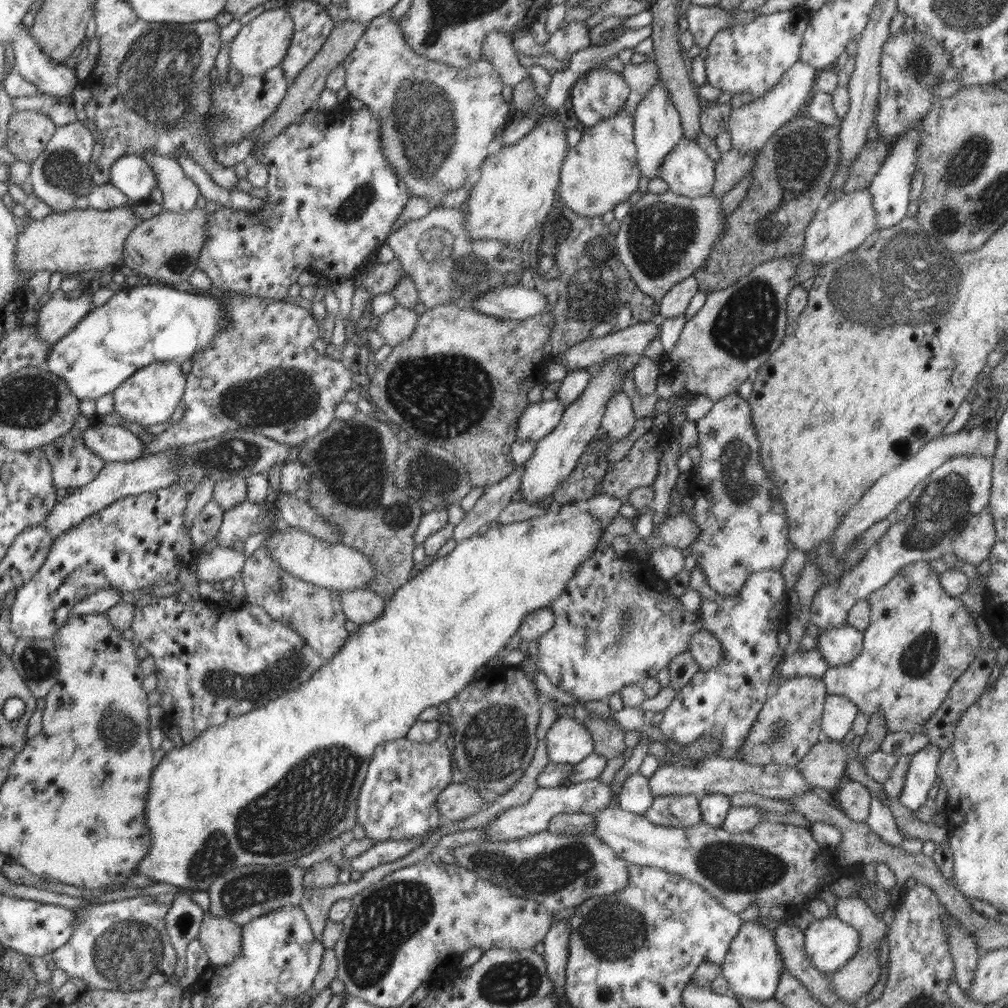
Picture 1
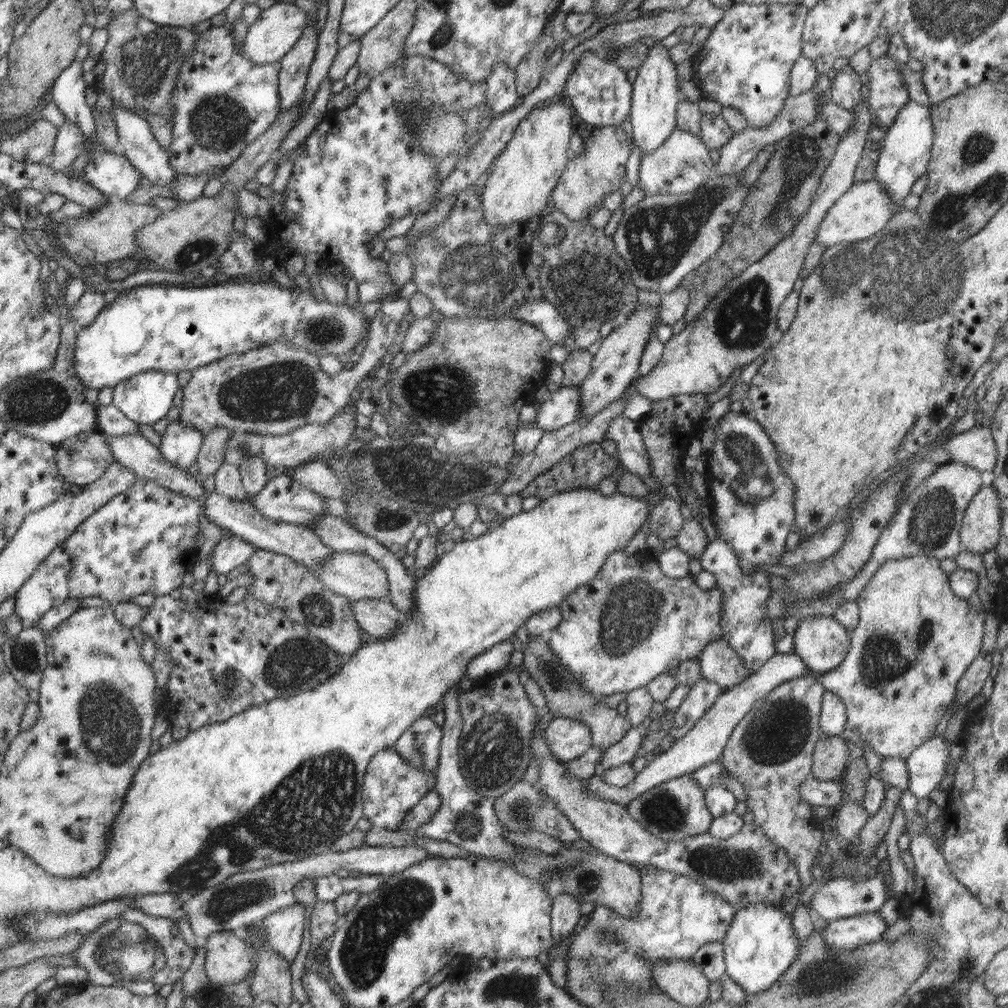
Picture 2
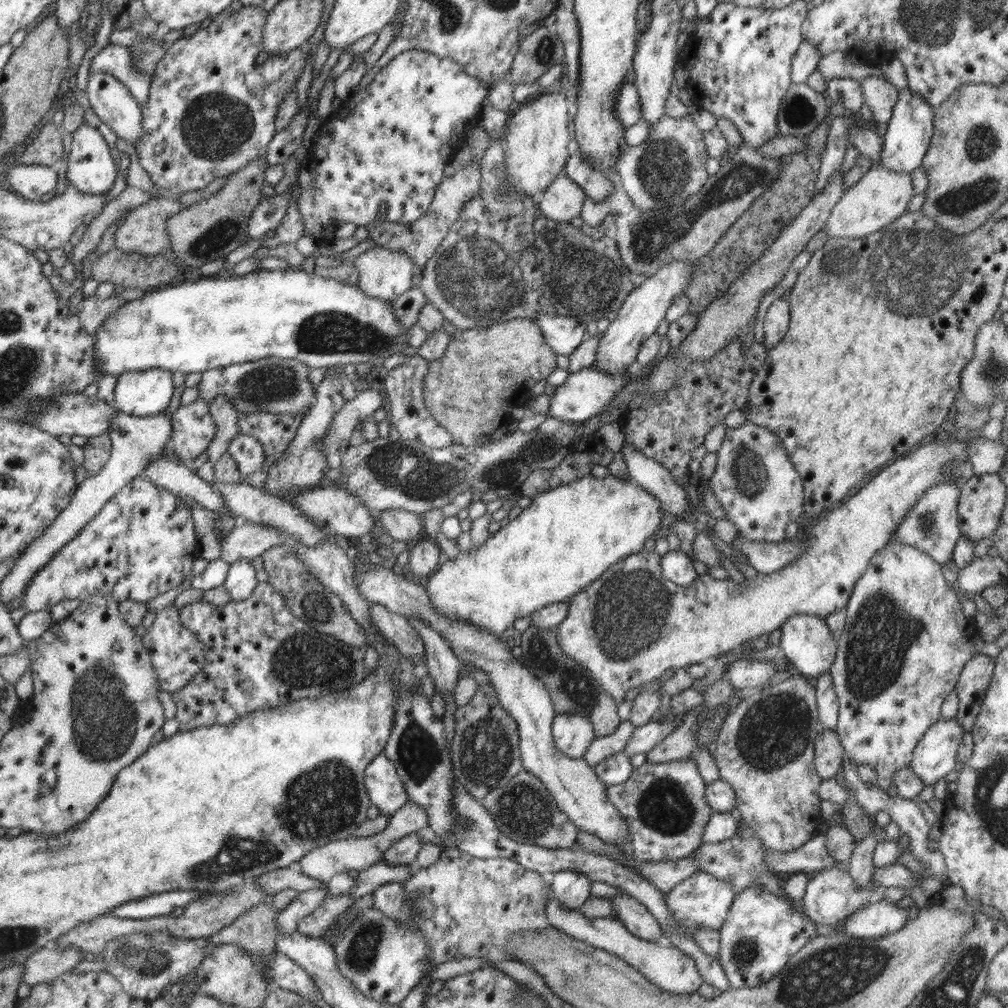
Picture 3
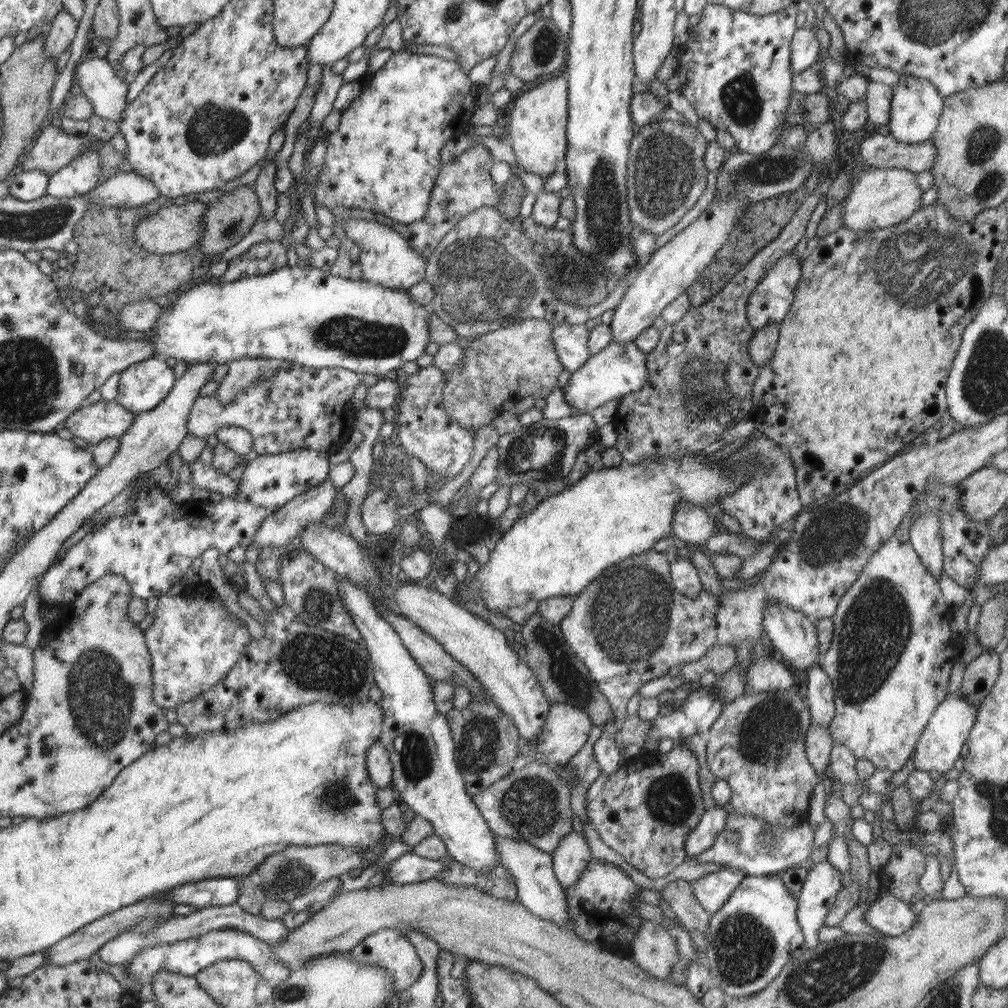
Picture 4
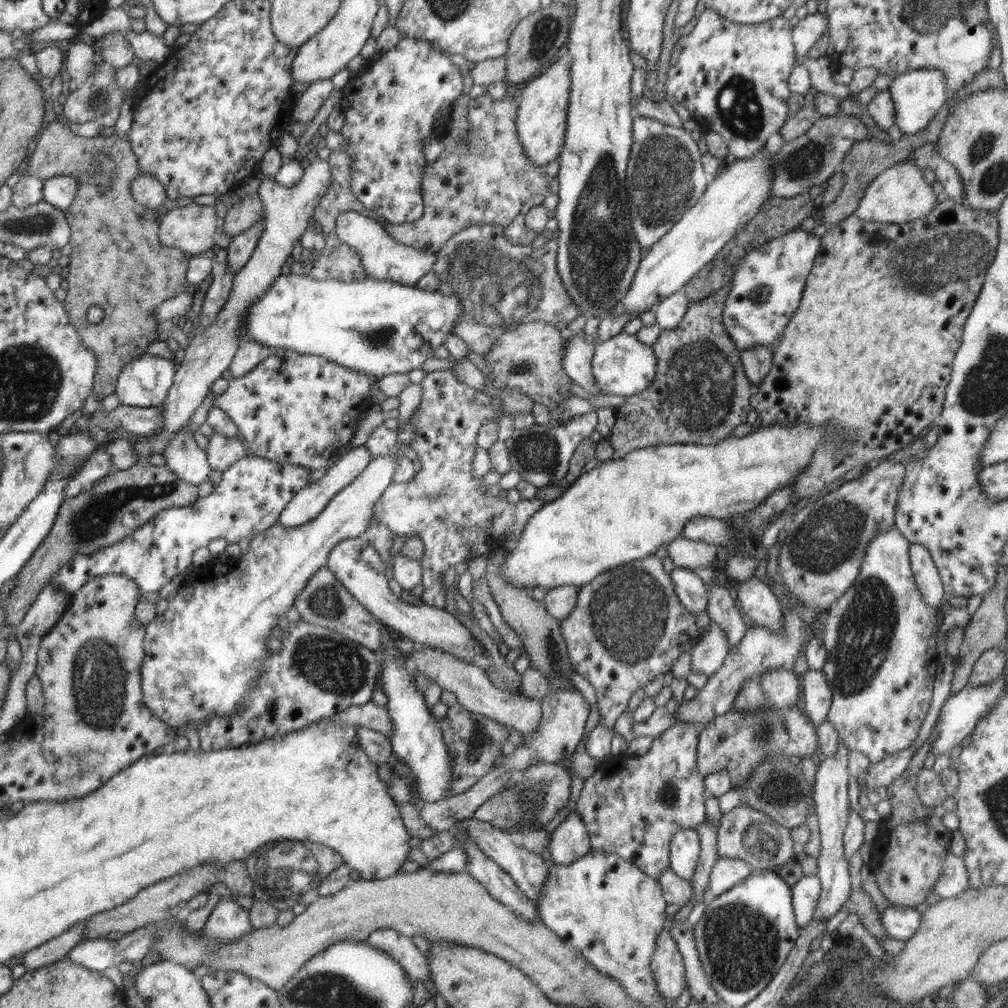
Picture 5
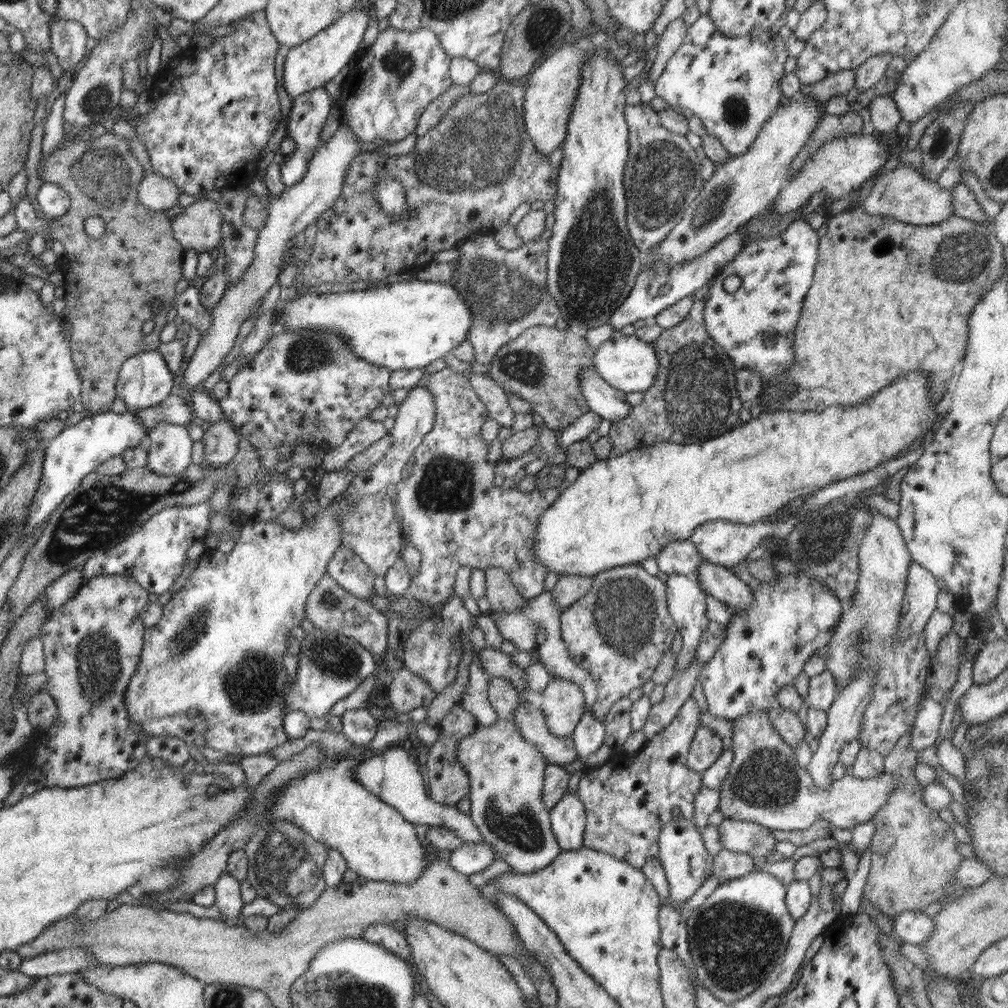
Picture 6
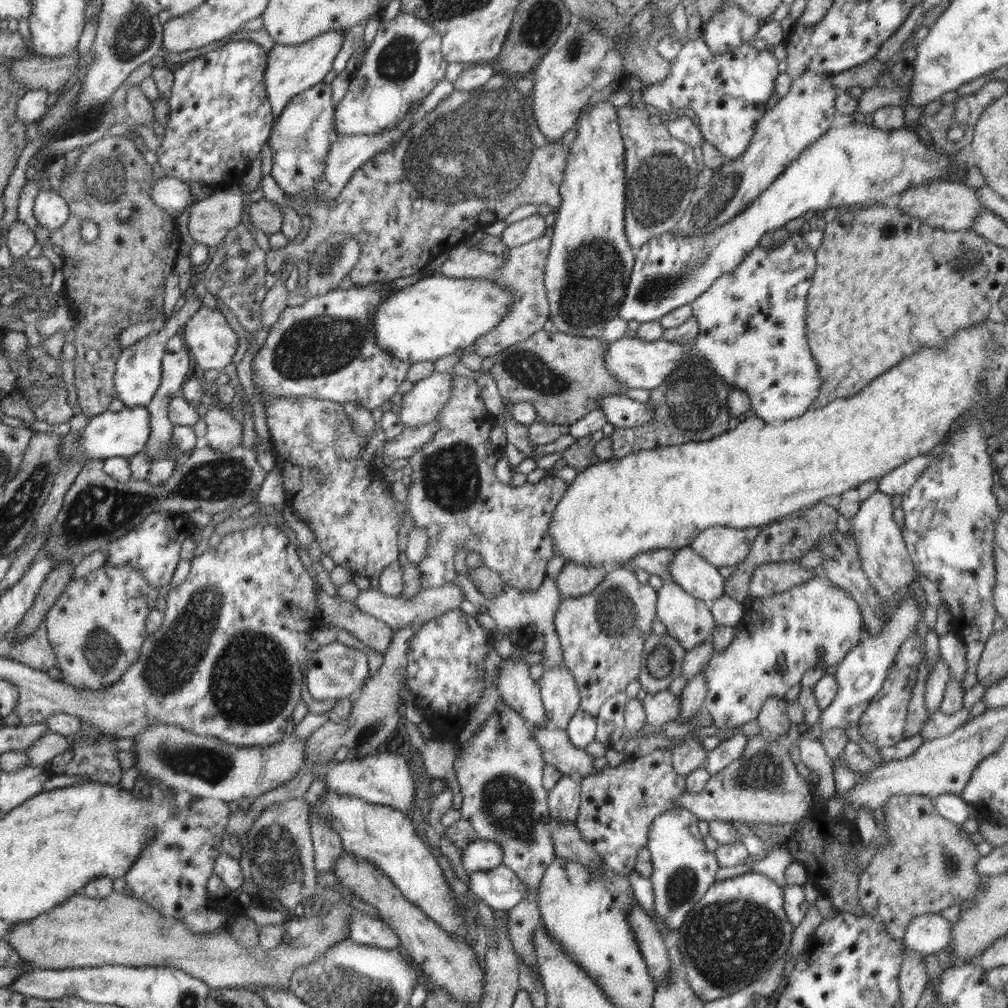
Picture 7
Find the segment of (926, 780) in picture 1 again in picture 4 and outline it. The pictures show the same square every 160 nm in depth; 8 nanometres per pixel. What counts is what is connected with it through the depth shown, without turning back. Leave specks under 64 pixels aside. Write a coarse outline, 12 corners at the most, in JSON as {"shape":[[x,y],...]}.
{"shape":[[958,693],[935,708],[914,766],[945,773],[964,754],[977,706]]}

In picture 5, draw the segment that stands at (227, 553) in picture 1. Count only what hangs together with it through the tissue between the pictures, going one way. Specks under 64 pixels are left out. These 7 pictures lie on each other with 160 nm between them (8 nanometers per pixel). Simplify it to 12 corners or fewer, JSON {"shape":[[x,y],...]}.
{"shape":[[364,445],[336,458],[281,510],[277,523],[294,528],[315,519],[327,502],[368,466]]}

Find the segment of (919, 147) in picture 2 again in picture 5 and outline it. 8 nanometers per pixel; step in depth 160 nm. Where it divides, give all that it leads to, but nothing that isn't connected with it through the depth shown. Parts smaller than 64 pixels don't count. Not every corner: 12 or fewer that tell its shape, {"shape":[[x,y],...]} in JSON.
{"shape":[[936,69],[897,74],[888,90],[895,124],[924,130],[944,106],[946,79]]}

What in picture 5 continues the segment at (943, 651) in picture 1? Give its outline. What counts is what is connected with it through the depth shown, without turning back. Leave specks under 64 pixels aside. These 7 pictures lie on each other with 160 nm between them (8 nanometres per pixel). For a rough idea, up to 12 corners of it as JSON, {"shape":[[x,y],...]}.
{"shape":[[896,527],[821,624],[827,721],[871,764],[913,744],[936,614]]}

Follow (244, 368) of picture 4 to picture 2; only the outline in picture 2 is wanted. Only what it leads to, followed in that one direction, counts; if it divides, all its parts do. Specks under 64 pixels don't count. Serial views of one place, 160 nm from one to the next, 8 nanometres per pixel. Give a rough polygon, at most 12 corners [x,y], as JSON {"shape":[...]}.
{"shape":[[216,428],[203,437],[196,478],[214,476],[231,433]]}

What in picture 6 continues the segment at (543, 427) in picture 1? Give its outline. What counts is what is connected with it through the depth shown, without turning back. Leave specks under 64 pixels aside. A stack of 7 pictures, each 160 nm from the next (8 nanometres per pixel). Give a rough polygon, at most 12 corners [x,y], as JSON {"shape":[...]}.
{"shape":[[614,331],[593,354],[612,388],[644,392],[656,380],[653,343]]}

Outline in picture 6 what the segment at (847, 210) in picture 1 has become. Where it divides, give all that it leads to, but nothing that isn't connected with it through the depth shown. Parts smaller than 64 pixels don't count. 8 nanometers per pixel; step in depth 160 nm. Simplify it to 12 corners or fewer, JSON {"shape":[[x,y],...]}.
{"shape":[[898,164],[861,209],[910,225],[952,217],[952,193]]}

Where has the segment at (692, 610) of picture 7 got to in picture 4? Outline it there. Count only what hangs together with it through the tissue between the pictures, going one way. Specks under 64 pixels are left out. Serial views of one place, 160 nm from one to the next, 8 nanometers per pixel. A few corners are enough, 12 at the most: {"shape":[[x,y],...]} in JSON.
{"shape":[[680,555],[668,562],[668,577],[686,598],[703,591],[697,568]]}

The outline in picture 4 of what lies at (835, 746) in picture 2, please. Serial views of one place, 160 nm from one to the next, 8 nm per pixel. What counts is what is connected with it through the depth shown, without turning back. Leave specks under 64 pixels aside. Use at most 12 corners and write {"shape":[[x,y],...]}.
{"shape":[[810,725],[806,757],[828,772],[834,740],[828,726]]}

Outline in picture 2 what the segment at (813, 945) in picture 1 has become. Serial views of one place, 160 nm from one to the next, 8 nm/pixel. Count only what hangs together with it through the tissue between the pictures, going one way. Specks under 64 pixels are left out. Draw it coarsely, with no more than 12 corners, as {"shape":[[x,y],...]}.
{"shape":[[876,912],[828,921],[829,949],[878,941],[886,922]]}

